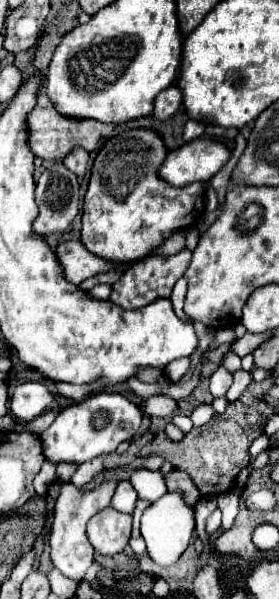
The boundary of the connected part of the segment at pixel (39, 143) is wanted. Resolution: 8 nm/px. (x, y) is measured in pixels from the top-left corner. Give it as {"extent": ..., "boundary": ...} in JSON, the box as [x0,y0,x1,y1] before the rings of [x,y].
{"extent":[28,89,116,160],"boundary":[[[41,89],[38,93],[38,104],[30,112],[28,124],[30,124],[30,148],[42,160],[62,160],[76,146],[84,148],[86,152],[94,152],[100,142],[112,138],[112,132],[116,128],[114,124],[102,124],[102,122],[94,122],[94,120],[72,120],[72,118],[64,118],[62,114],[58,114],[54,110],[54,106],[50,104],[50,100],[48,100],[44,89]]]}

